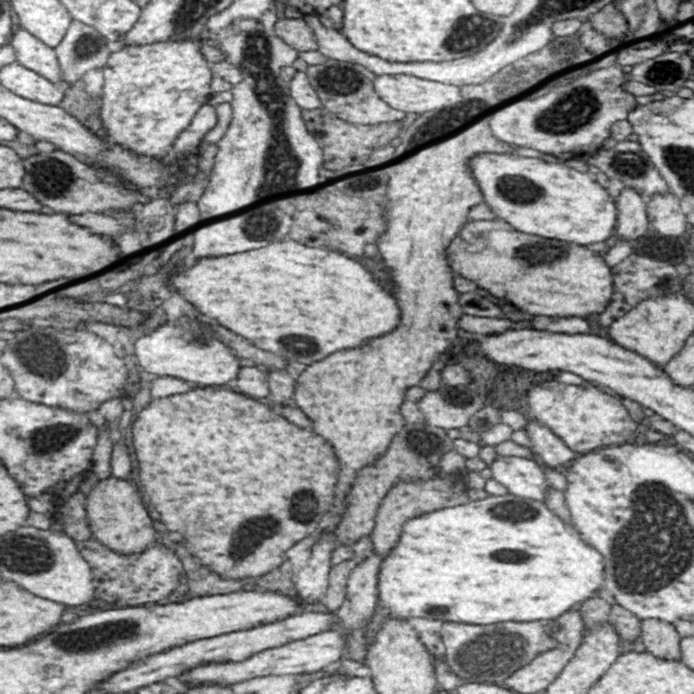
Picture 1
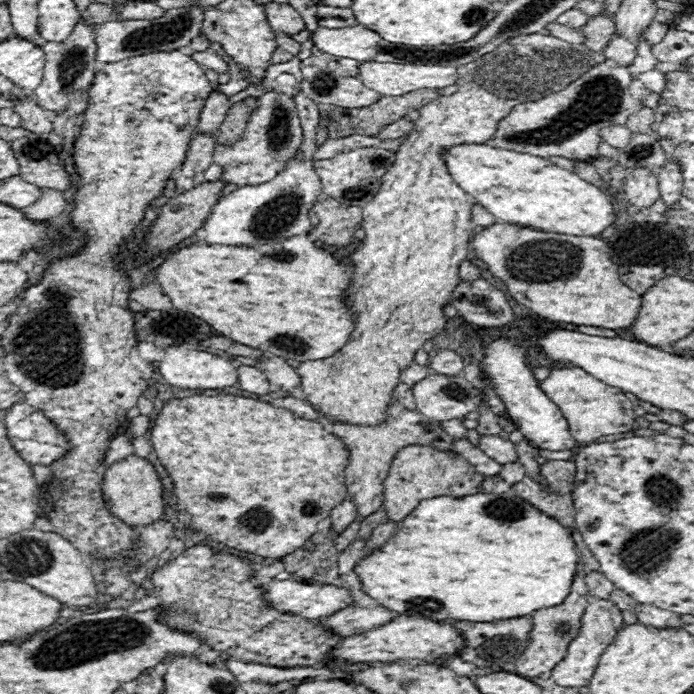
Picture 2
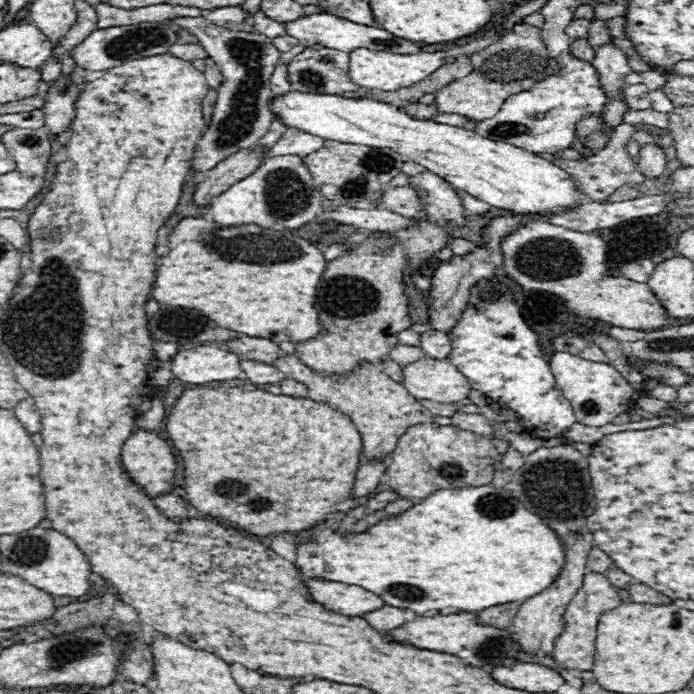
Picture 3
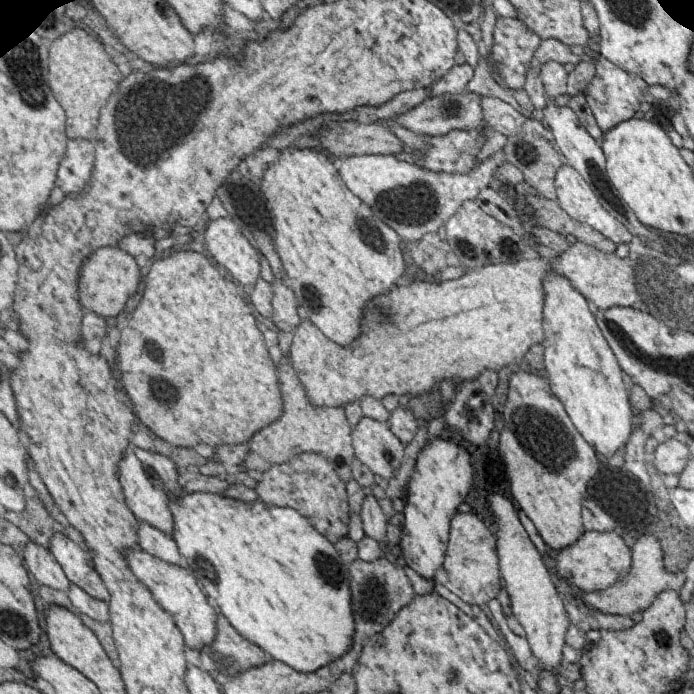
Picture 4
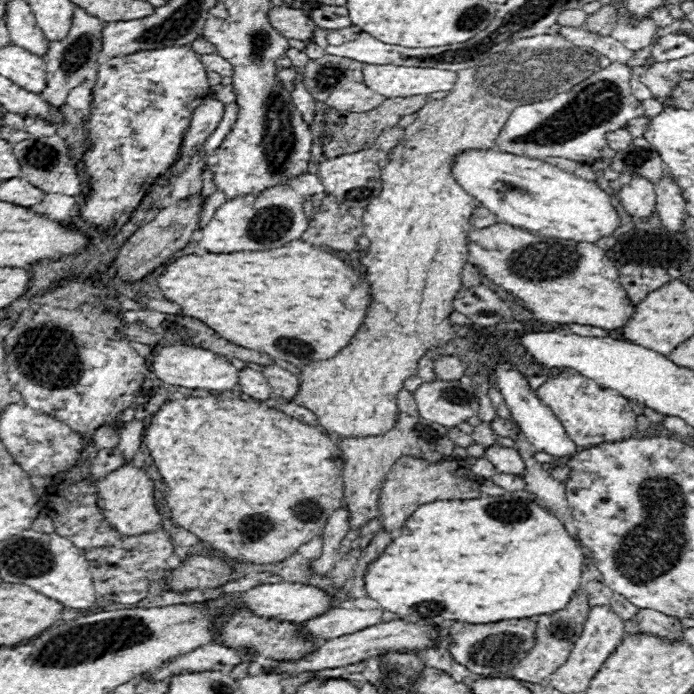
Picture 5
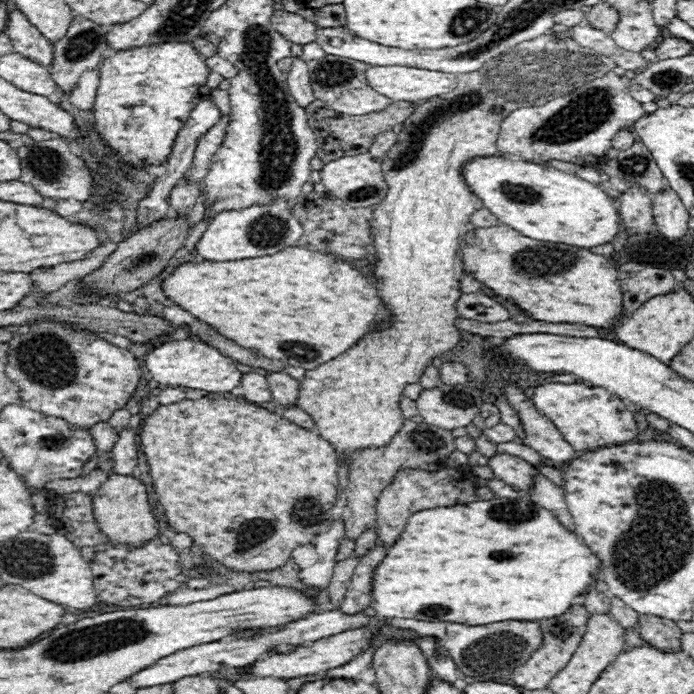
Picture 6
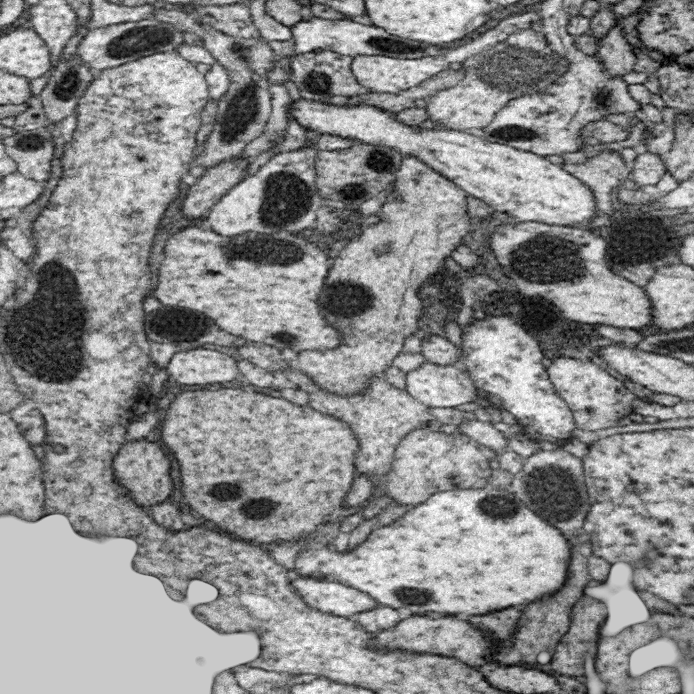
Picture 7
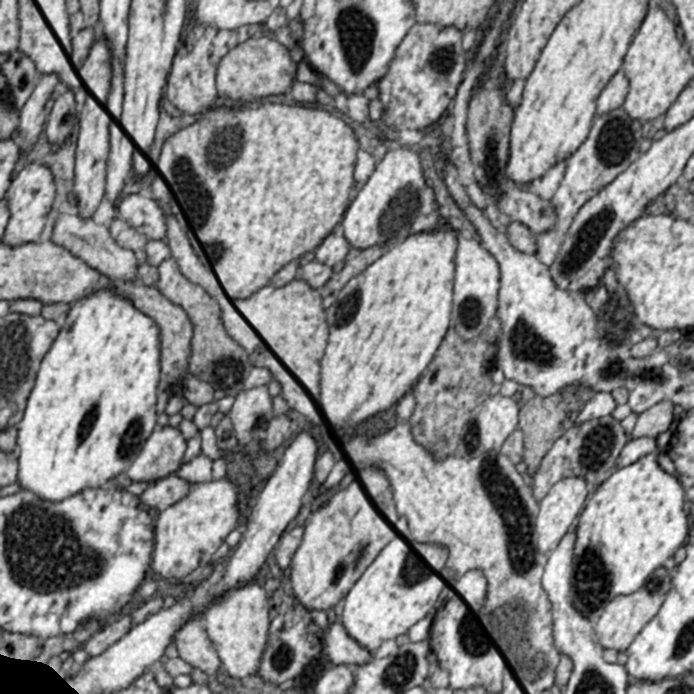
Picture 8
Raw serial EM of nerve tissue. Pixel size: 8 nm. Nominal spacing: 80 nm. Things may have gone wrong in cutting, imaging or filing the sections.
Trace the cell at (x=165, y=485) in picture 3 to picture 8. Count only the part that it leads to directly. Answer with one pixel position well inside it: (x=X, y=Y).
(x=260, y=68)

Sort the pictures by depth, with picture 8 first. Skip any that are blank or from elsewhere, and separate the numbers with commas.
8, 1, 6, 5, 2, 4, 7, 3

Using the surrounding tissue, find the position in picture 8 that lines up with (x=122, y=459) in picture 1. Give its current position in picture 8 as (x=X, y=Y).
(x=315, y=101)

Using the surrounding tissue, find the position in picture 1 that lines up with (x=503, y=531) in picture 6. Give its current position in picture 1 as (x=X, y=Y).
(x=502, y=528)

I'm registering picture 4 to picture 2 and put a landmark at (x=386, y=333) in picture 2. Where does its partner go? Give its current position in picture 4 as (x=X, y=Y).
(x=383, y=367)

